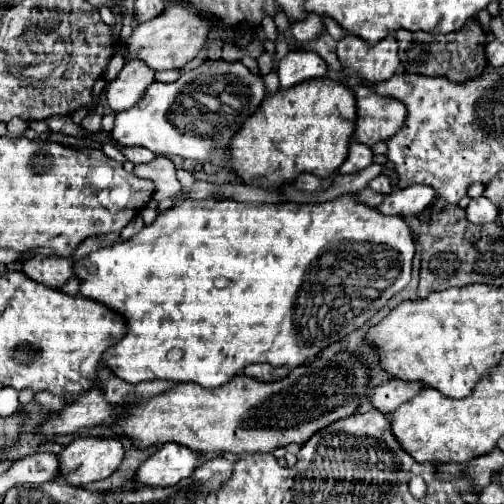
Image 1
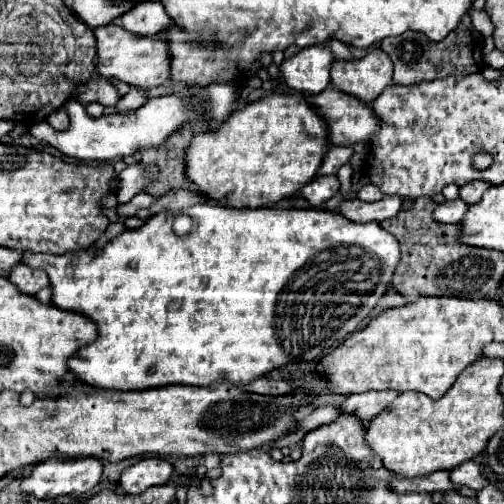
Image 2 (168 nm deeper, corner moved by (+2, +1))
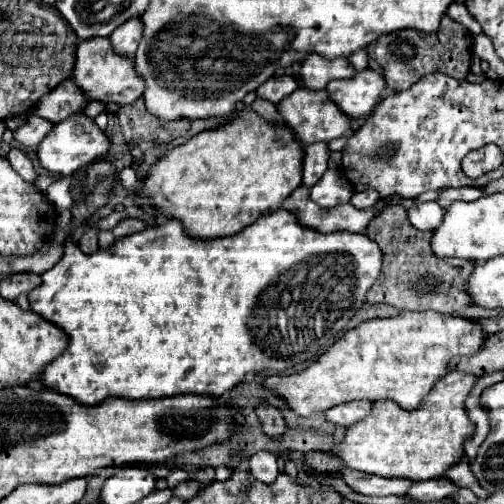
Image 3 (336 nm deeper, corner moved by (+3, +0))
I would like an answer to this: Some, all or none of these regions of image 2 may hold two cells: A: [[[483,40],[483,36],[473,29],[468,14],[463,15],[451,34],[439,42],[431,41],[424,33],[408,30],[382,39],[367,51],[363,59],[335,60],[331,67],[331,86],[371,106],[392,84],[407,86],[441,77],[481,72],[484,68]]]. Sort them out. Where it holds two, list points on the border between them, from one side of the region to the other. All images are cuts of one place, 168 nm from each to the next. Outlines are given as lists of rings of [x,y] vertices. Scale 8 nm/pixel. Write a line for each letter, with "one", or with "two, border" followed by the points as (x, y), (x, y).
A: two, border (375, 45), (391, 60), (393, 83)

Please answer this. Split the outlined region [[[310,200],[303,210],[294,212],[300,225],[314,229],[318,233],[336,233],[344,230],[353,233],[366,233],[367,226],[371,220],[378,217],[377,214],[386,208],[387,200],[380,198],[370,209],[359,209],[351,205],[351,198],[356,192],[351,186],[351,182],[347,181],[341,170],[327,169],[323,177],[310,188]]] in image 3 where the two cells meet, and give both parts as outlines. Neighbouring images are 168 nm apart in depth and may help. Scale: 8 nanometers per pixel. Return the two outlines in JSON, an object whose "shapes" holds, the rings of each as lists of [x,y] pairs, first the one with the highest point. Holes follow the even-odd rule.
{"shapes":[[[[327,169],[323,177],[310,188],[310,199],[322,208],[334,208],[351,201],[355,188],[347,181],[341,170]]],[[[380,198],[370,209],[359,209],[351,205],[351,201],[334,206],[322,208],[316,202],[307,202],[303,210],[294,212],[300,225],[314,229],[318,233],[336,233],[344,230],[353,233],[366,233],[371,220],[386,208],[387,200]]]]}

